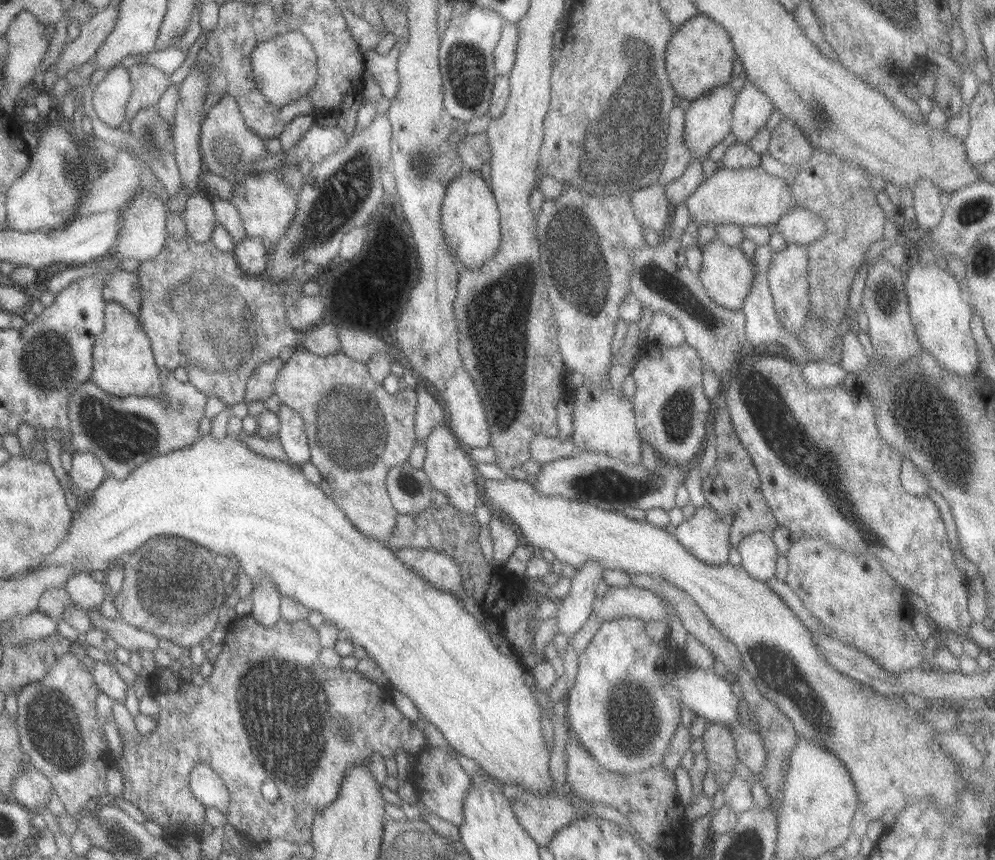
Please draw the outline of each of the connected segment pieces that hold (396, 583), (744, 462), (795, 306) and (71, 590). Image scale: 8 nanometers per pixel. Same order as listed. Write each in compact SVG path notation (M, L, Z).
M211 434L203 437L199 436L191 445L186 446L186 448L173 450L171 452L167 452L166 454L151 456L151 459L139 464L139 466L135 467L133 471L129 472L125 479L115 479L114 477L108 475L105 476L105 479L101 481L101 484L94 490L94 492L89 494L88 500L78 503L77 513L72 513L71 525L67 527L67 535L63 535L63 541L61 541L61 543L59 543L59 545L57 545L57 547L55 547L44 558L43 562L40 562L36 568L31 568L28 570L28 572L32 571L33 569L38 569L39 567L46 567L49 565L61 566L73 561L76 563L81 563L82 565L87 565L88 567L91 567L92 570L105 571L105 568L107 568L108 564L111 563L112 560L129 555L137 547L141 547L143 544L147 543L153 538L167 536L183 538L183 541L203 547L213 555L223 555L226 558L233 555L235 556L236 561L239 563L238 568L241 568L241 570L245 572L246 576L250 578L252 585L258 585L258 580L261 577L267 577L268 579L271 579L272 585L277 591L279 591L281 597L288 596L289 598L295 600L295 602L298 602L300 605L308 608L310 611L313 610L315 612L319 612L323 620L325 620L327 623L335 625L340 632L343 632L343 636L346 637L353 644L353 646L361 646L361 648L363 648L363 650L366 652L366 656L375 661L375 664L379 667L379 670L381 670L381 673L383 676L385 676L385 678L387 678L393 688L396 688L396 690L401 692L401 694L404 694L407 696L407 698L410 698L415 708L418 710L419 718L421 718L423 721L427 720L429 724L433 724L433 726L435 726L435 728L441 732L442 737L445 739L447 744L446 748L448 748L449 751L457 752L458 755L466 756L469 758L469 760L473 760L473 762L475 762L475 764L481 768L486 779L490 779L500 787L505 784L507 784L507 786L519 786L519 788L523 788L523 790L526 790L535 796L542 796L542 794L548 794L548 792L552 792L553 781L549 776L549 772L547 771L547 761L549 760L550 752L547 751L547 747L545 746L542 737L541 723L539 722L540 707L535 701L536 698L534 694L529 690L529 687L525 685L523 678L524 670L522 669L521 665L519 665L516 656L514 654L506 656L499 653L499 651L497 651L497 647L490 641L487 631L481 627L481 621L478 621L472 614L469 614L462 607L461 603L459 604L459 601L455 599L453 594L447 593L446 591L440 591L433 586L429 586L426 582L424 582L424 580L422 580L422 578L418 577L418 574L415 574L413 570L410 570L409 567L403 566L402 562L399 562L399 559L394 555L394 550L392 548L389 548L387 545L383 546L383 544L379 543L379 541L375 541L375 539L367 539L367 537L363 537L363 535L361 535L361 533L359 533L359 531L357 531L357 529L355 529L355 527L349 523L347 517L343 514L343 512L341 512L341 510L337 508L337 505L330 499L330 497L327 497L321 491L321 489L319 489L319 485L313 485L312 483L309 483L309 481L305 480L300 468L295 469L295 467L290 466L290 464L281 463L281 461L275 459L263 459L259 457L259 455L255 455L255 452L249 451L247 444L245 444L243 440L235 441L235 439L229 439L227 436L223 437L223 439L213 439Z
M721 404L713 422L713 434L715 435L713 442L715 462L700 484L700 489L706 500L705 506L714 510L728 526L729 545L736 549L741 539L747 535L755 532L771 533L778 524L762 497L760 482L752 461L747 451L741 446L737 435L733 433L727 410Z
M786 244L781 250L773 252L768 262L767 284L777 320L794 337L802 330L807 319L807 257L806 247L798 244Z
M75 573L63 584L62 589L68 594L70 602L79 609L99 608L105 598L105 588L96 582L89 573Z

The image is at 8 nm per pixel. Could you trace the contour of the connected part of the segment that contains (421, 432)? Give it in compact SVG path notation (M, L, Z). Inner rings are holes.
M421 382L413 390L417 395L417 406L415 406L413 418L414 439L416 442L424 443L425 438L431 434L431 430L437 424L444 423L445 414L436 397L427 393Z

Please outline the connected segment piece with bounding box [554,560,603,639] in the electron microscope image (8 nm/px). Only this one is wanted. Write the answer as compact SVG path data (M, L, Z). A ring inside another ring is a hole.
M596 560L584 562L575 568L575 574L569 578L571 585L565 598L556 606L555 628L557 633L570 639L592 614L591 605L595 600L594 586L601 577L601 568Z

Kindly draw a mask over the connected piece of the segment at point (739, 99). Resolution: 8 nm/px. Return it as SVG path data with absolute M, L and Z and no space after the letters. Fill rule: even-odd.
M750 82L745 83L734 96L730 131L735 143L745 145L753 136L764 132L767 118L774 111L769 99Z

